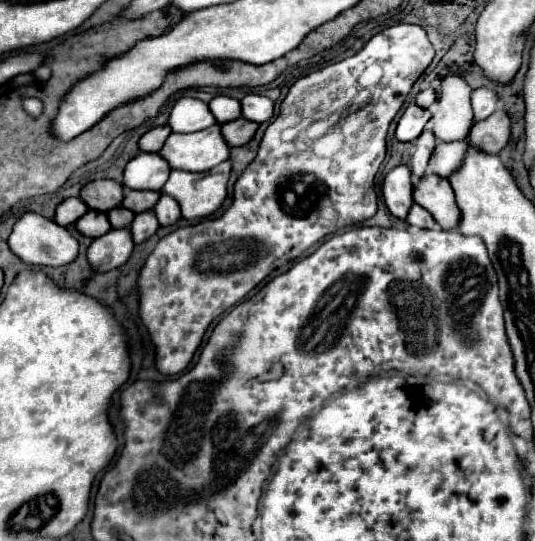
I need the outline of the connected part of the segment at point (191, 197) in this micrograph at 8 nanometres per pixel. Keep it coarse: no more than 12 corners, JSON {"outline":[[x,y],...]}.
{"outline":[[228,160],[202,174],[172,170],[160,194],[182,218],[206,218],[226,198]]}

